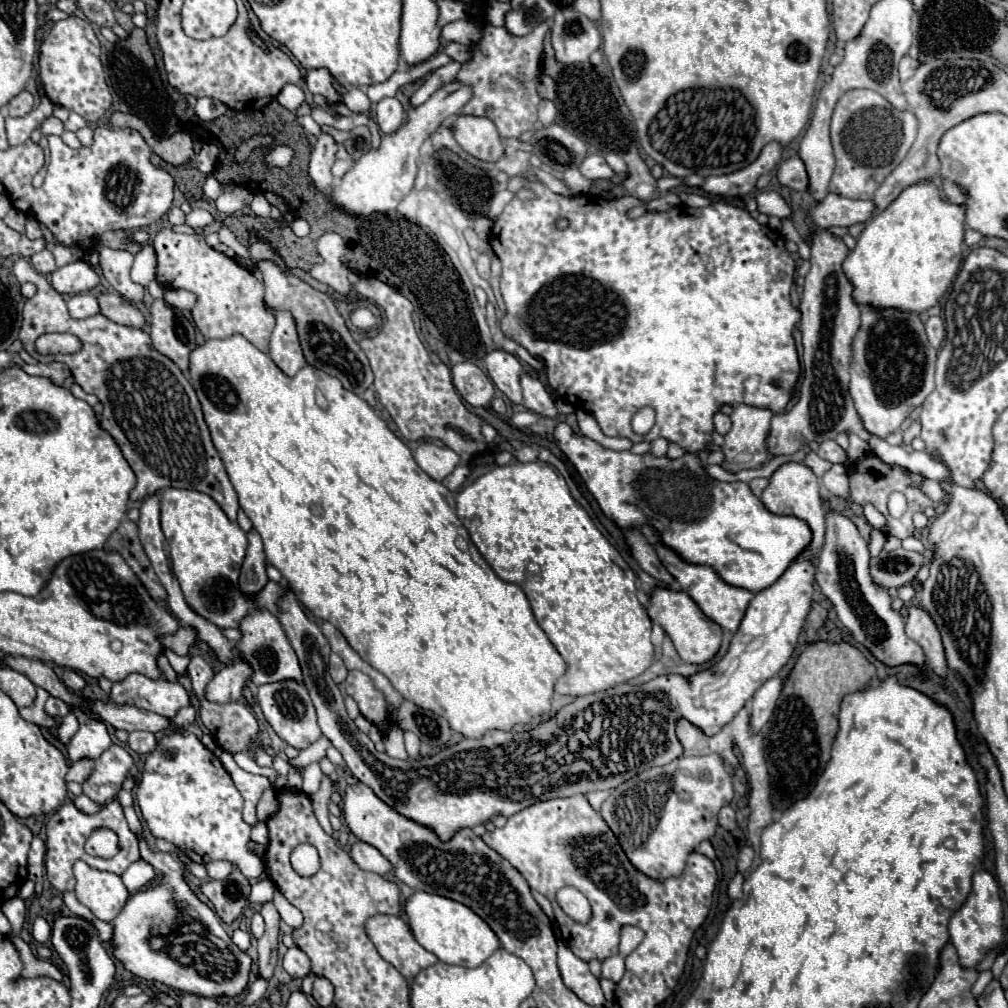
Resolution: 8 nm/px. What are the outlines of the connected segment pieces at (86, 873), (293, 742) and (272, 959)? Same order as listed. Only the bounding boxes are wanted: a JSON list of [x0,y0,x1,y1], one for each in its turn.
[[73,861,129,921],[257,681,319,749],[257,903,279,979]]

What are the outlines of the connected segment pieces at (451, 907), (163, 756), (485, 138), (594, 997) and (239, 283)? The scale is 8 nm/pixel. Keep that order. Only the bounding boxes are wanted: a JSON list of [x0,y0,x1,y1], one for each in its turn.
[[405,891,499,967],[135,731,265,877],[453,115,503,163],[559,937,605,1005],[153,225,275,353]]

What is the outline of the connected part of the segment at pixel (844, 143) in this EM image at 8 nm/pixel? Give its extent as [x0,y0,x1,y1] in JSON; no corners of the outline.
[829,89,917,199]

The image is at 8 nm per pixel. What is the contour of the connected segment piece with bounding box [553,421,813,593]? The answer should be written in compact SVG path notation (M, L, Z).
M559 421L555 425L553 437L559 445L559 449L567 455L567 459L575 465L579 471L581 479L585 481L587 489L599 503L599 493L613 497L617 501L633 503L643 509L645 517L649 519L647 523L661 533L661 541L675 549L685 561L697 563L697 565L709 565L713 567L721 579L729 585L749 589L753 593L763 591L771 587L785 571L787 567L809 547L813 533L811 527L793 515L775 515L765 505L759 501L759 497L751 491L747 483L719 483L719 481L709 481L705 477L705 471L693 453L685 453L681 459L667 459L667 457L653 457L653 455L633 455L631 451L611 451L601 447L599 443L575 435L573 427Z

